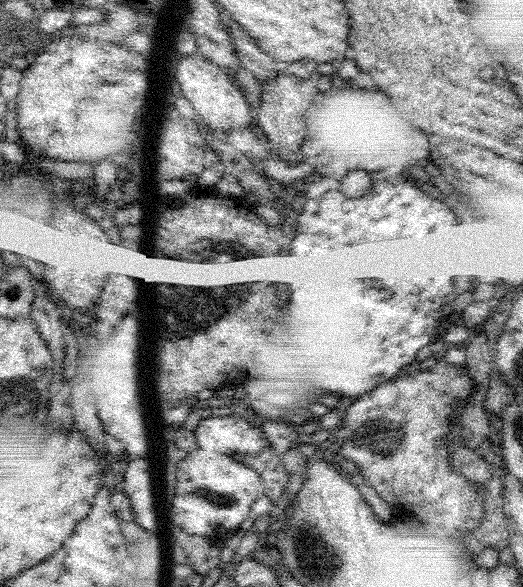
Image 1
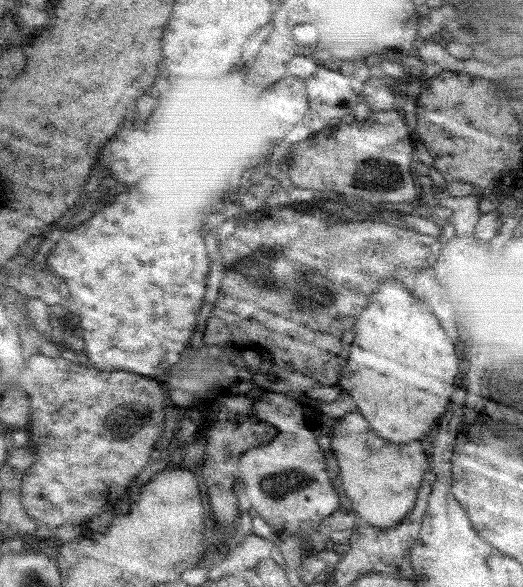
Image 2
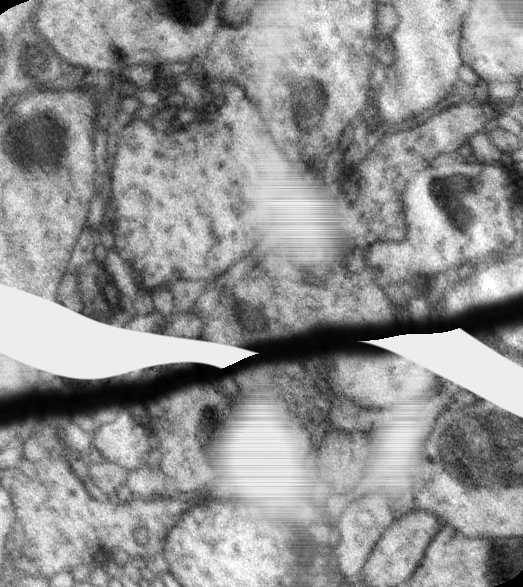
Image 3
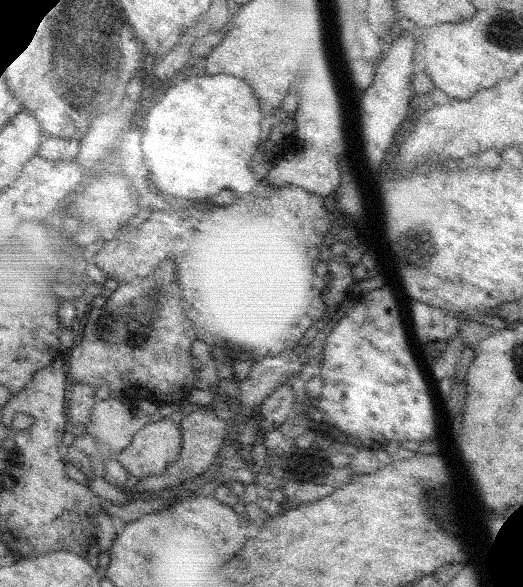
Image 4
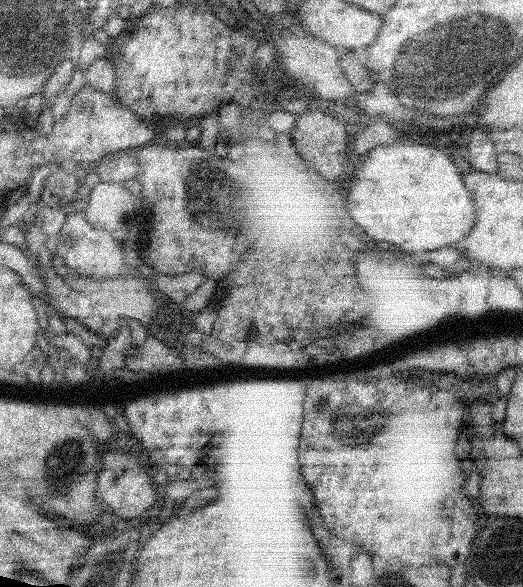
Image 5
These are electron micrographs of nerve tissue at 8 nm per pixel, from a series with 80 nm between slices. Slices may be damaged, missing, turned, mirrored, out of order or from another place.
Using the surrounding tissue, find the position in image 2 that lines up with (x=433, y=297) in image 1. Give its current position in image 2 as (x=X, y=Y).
(x=76, y=285)

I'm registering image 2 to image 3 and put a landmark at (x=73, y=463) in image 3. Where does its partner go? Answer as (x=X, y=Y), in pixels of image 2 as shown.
(x=322, y=45)

